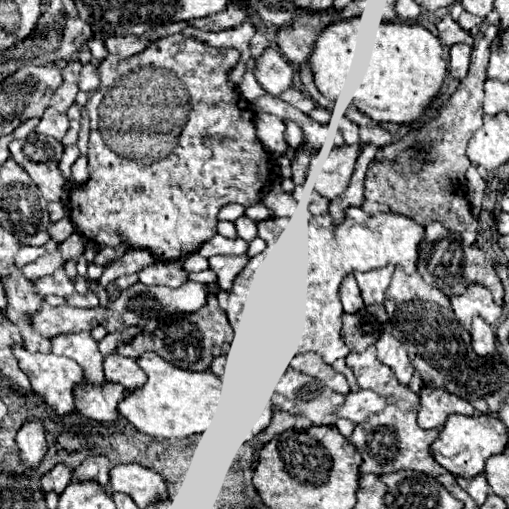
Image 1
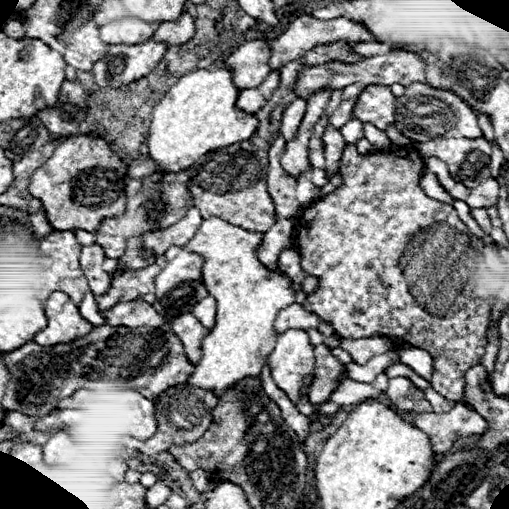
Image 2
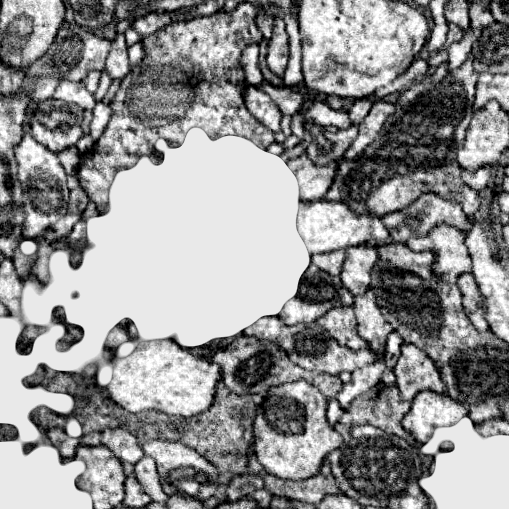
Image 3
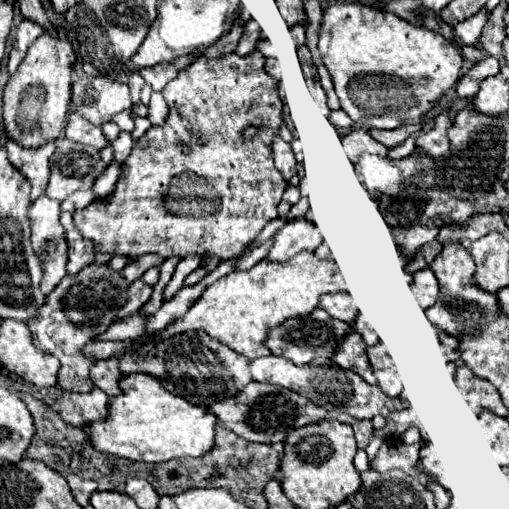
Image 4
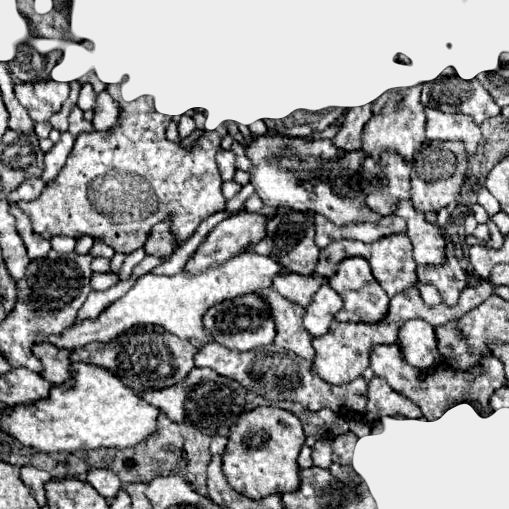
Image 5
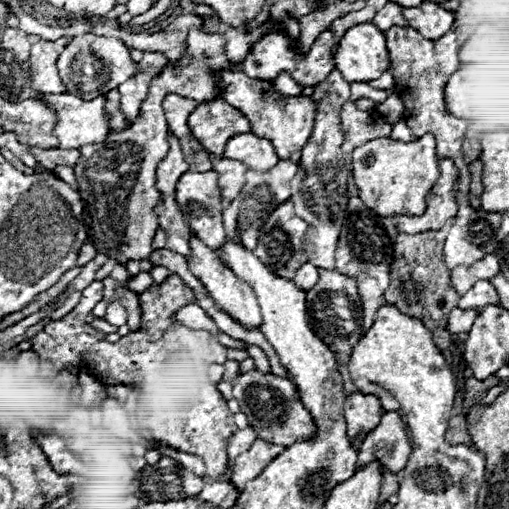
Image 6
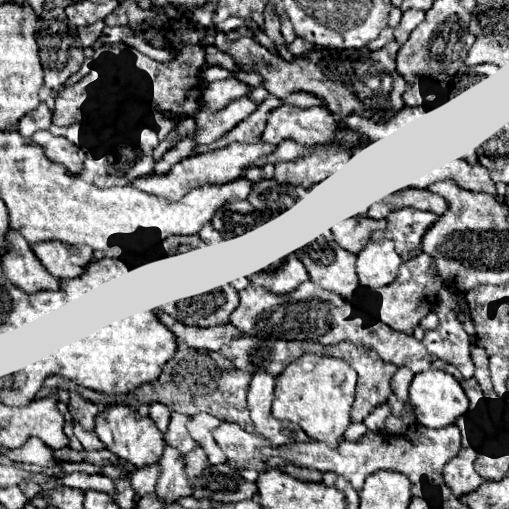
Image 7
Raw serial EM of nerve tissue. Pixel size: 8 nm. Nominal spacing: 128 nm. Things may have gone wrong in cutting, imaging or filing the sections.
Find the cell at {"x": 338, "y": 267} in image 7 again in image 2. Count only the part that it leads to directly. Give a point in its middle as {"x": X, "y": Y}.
{"x": 127, "y": 286}

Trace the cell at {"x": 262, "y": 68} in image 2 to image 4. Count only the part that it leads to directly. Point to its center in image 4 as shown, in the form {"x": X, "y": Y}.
{"x": 79, "y": 411}

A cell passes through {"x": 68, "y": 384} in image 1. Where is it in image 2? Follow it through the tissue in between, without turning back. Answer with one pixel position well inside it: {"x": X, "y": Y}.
{"x": 299, "y": 36}

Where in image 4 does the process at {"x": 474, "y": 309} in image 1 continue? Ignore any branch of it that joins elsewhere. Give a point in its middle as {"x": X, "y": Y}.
{"x": 493, "y": 253}

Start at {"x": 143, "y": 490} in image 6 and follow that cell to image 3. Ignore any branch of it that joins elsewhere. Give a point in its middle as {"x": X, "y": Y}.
{"x": 58, "y": 126}

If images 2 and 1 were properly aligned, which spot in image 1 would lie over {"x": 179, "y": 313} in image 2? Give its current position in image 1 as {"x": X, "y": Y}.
{"x": 367, "y": 313}

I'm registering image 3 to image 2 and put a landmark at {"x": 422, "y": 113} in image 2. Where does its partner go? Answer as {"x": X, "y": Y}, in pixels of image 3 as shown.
{"x": 44, "y": 195}

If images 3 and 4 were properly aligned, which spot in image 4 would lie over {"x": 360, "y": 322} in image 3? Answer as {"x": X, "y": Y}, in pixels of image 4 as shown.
{"x": 378, "y": 366}

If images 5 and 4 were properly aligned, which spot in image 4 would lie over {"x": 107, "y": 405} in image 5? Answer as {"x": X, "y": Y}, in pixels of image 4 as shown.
{"x": 150, "y": 414}

